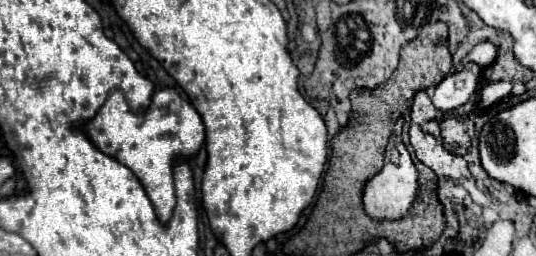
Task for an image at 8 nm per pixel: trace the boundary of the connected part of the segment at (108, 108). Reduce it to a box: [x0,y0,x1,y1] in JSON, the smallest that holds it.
[85,89,205,223]

